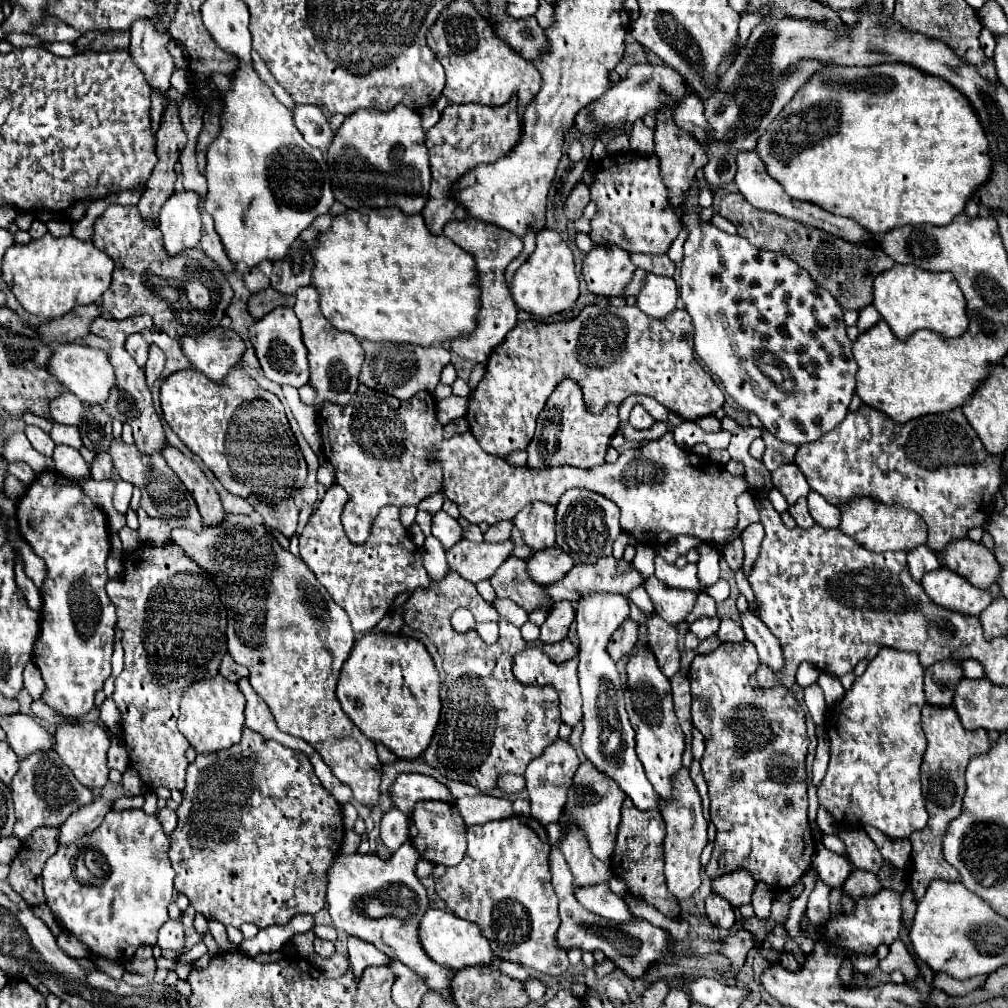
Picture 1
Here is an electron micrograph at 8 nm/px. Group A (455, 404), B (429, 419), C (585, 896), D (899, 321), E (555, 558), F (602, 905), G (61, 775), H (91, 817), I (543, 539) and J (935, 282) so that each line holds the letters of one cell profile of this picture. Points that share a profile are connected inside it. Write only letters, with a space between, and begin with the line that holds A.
A
B
C F
D J
E
G
H
I

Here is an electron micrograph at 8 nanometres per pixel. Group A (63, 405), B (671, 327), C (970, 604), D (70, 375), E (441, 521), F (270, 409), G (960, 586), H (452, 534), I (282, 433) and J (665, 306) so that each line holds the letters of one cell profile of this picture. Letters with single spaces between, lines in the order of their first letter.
A
B
C G
D
E H
F I
J

